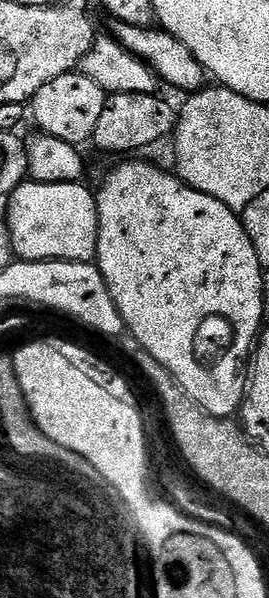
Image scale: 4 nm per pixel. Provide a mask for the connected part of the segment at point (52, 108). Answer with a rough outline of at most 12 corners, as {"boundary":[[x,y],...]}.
{"boundary":[[73,70],[30,101],[45,136],[87,145],[106,94]]}

